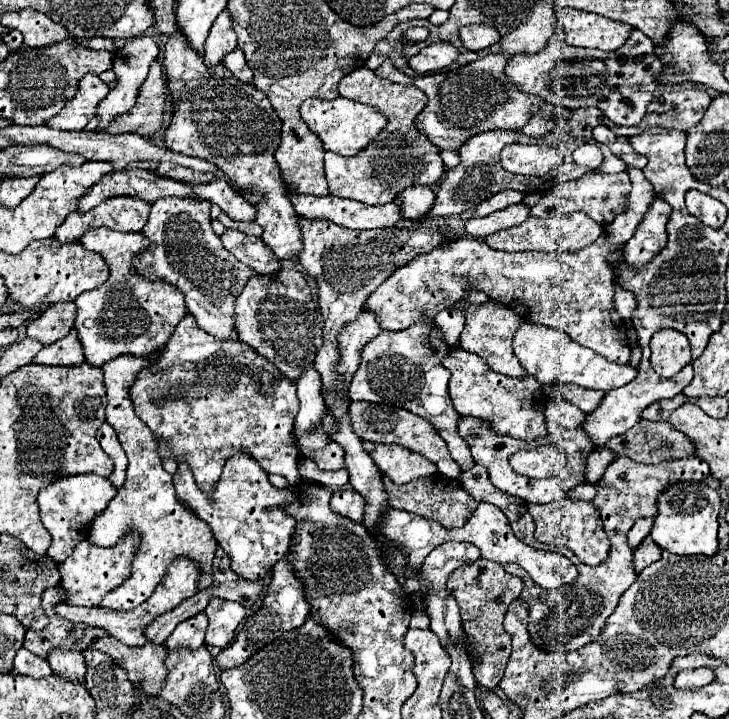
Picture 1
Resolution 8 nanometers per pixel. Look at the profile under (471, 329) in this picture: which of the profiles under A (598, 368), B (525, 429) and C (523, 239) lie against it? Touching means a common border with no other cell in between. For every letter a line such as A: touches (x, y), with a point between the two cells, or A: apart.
A: touches (514, 352)
B: touches (488, 363)
C: apart

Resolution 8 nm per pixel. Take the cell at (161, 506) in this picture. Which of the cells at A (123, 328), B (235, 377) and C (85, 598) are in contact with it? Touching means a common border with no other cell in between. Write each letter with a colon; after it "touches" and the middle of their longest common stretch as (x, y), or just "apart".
A: touches (128, 354)
B: touches (138, 415)
C: touches (111, 547)

